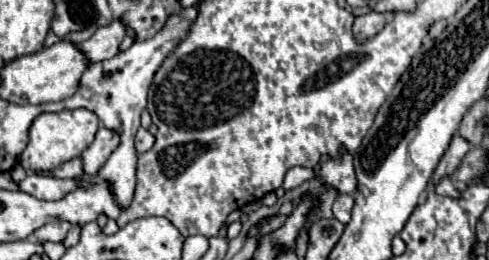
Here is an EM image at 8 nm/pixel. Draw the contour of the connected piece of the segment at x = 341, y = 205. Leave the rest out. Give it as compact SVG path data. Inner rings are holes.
M338 195L332 211L334 211L334 217L342 223L348 223L350 221L350 211L352 211L352 205L354 205L354 199L350 195Z

